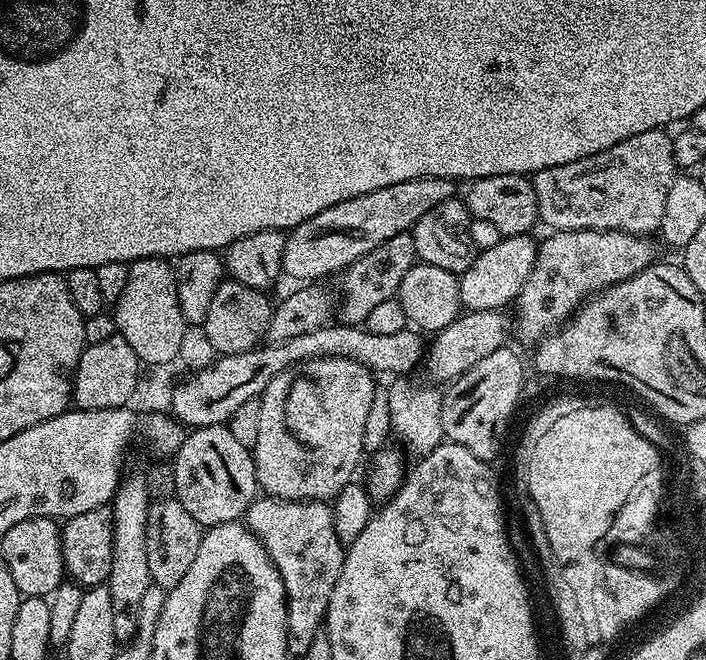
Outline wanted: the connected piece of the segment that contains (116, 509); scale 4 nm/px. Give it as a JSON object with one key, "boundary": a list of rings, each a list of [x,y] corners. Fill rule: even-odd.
{"boundary":[[[143,471],[130,472],[116,487],[110,505],[114,522],[114,558],[110,562],[106,586],[110,590],[110,602],[114,605],[114,638],[117,642],[131,642],[134,638],[138,626],[138,605],[152,584],[150,562],[146,558],[146,518],[150,503],[146,478]]]}

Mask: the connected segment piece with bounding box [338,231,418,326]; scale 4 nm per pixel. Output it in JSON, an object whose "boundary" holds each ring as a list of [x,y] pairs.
{"boundary":[[[406,231],[402,234],[394,234],[394,238],[390,238],[390,242],[382,242],[382,246],[374,246],[370,254],[358,258],[349,268],[345,268],[339,277],[340,292],[344,295],[338,300],[339,323],[363,325],[370,310],[374,310],[374,306],[393,299],[399,293],[406,270],[410,270],[417,262],[414,238],[411,231]]]}

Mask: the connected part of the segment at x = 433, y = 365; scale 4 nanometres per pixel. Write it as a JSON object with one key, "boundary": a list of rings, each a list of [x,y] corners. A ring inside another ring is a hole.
{"boundary":[[[500,310],[465,311],[457,316],[455,322],[446,326],[441,332],[431,337],[432,345],[427,345],[422,356],[422,368],[428,371],[429,381],[451,382],[457,380],[474,362],[482,362],[486,354],[494,354],[494,350],[505,347],[507,336],[510,336],[510,320]]]}

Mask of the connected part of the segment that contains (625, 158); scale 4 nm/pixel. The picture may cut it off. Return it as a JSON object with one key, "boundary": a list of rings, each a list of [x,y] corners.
{"boundary":[[[663,127],[654,130],[646,130],[642,134],[634,134],[634,138],[618,142],[618,146],[610,146],[610,150],[602,150],[590,158],[582,158],[578,162],[566,162],[562,166],[550,166],[546,170],[535,173],[531,177],[534,186],[534,194],[538,202],[538,220],[541,225],[545,224],[548,230],[557,232],[577,232],[578,230],[598,230],[599,232],[630,232],[634,236],[647,237],[655,233],[662,222],[662,214],[666,210],[666,194],[670,194],[670,186],[678,175],[678,169],[674,162],[672,150],[672,136]]]}

